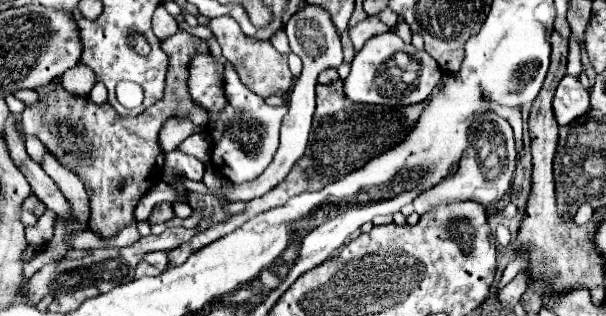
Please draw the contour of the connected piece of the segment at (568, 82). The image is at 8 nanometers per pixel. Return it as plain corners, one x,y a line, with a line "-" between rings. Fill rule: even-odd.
566,74
556,88
552,104
554,104
556,122
560,126
570,124
570,120
588,112
588,106
590,106
588,90
578,82
578,78

